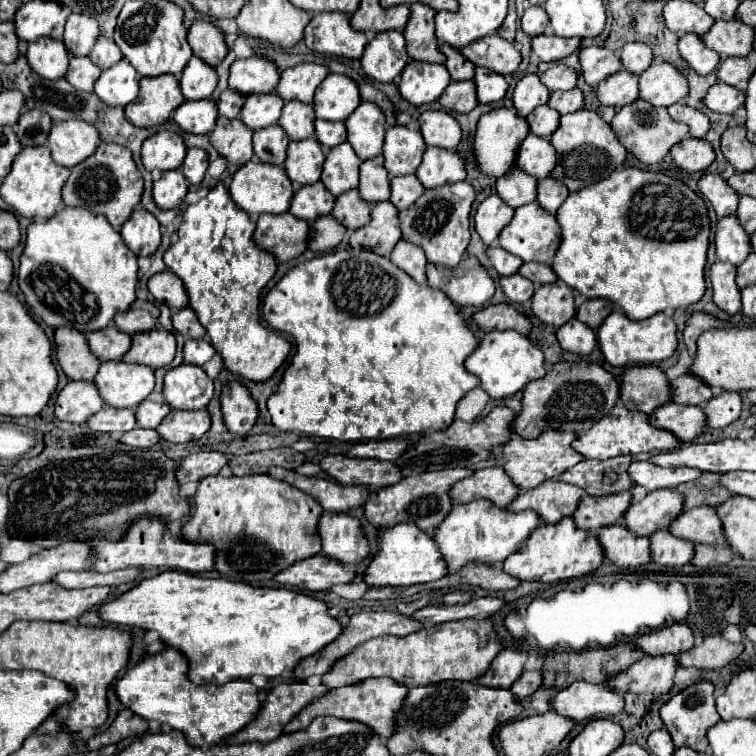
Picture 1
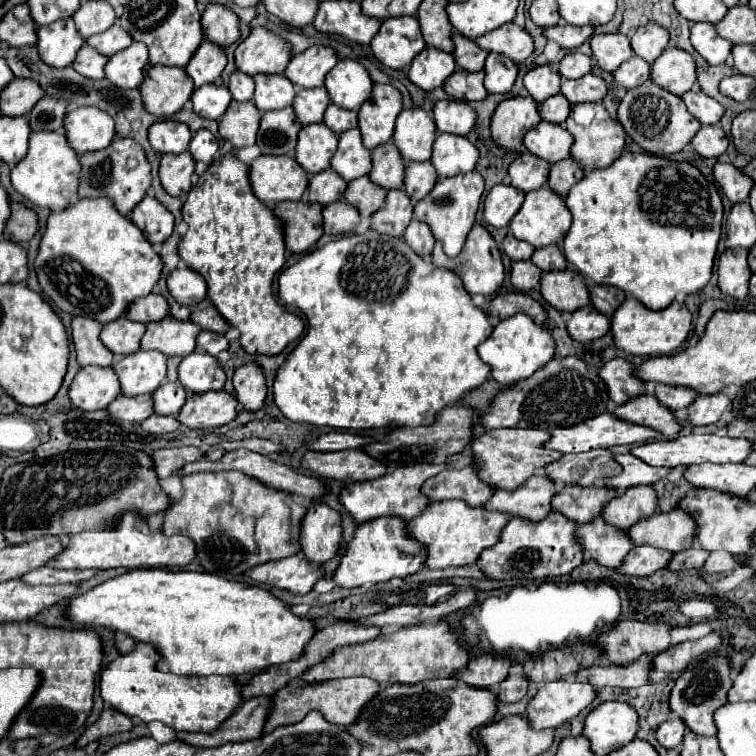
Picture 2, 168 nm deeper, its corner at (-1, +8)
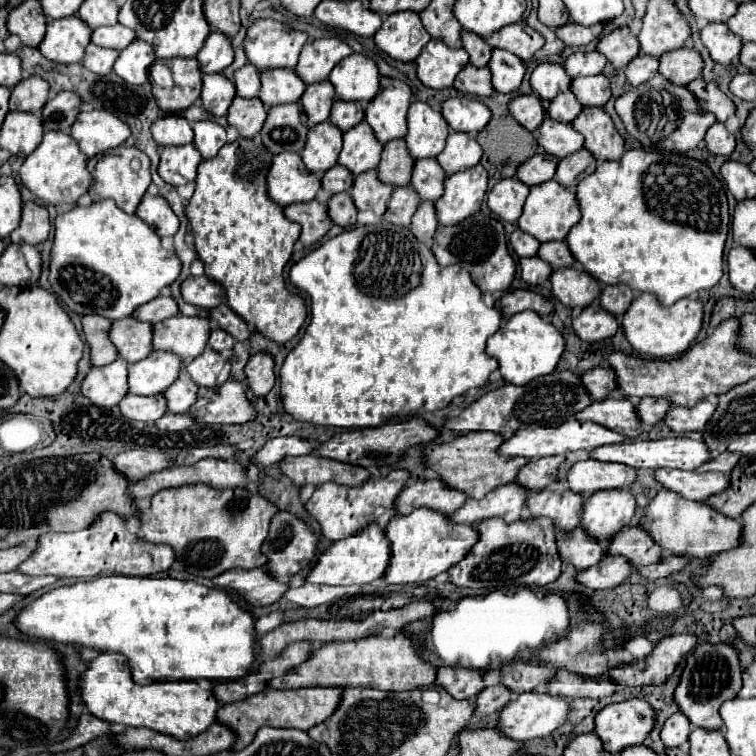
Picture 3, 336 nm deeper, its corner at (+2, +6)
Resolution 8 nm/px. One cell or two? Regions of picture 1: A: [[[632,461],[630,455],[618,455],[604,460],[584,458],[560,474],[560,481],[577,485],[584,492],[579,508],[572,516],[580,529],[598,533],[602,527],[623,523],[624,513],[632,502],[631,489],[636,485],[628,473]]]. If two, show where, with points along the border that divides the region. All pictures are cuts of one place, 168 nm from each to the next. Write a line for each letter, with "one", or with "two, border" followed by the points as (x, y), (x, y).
A: two, border (630, 491), (621, 490), (604, 495), (584, 494)

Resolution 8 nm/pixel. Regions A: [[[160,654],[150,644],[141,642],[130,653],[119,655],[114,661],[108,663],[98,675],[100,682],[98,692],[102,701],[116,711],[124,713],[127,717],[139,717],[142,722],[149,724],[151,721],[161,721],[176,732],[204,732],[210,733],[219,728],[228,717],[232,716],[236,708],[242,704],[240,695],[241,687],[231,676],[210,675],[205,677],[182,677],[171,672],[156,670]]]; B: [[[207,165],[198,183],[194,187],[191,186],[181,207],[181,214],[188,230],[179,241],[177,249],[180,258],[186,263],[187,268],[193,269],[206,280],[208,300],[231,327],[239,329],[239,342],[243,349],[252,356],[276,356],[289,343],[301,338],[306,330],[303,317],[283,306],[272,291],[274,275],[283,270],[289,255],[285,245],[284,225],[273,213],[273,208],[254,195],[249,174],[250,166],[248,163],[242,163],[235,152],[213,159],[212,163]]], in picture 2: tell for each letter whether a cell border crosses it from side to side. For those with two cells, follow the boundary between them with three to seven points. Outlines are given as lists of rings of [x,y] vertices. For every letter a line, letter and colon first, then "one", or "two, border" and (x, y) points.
A: one
B: one

